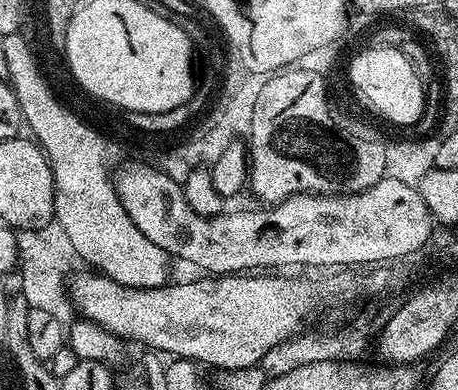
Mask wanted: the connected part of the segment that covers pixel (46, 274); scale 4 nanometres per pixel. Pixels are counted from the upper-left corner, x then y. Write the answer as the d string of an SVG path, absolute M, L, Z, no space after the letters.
M54 219L44 228L19 230L16 242L19 249L18 272L28 305L32 309L49 312L65 325L69 324L73 320L74 310L69 294L66 292L68 287L66 273L71 261L76 257L70 237L63 230L62 225Z

